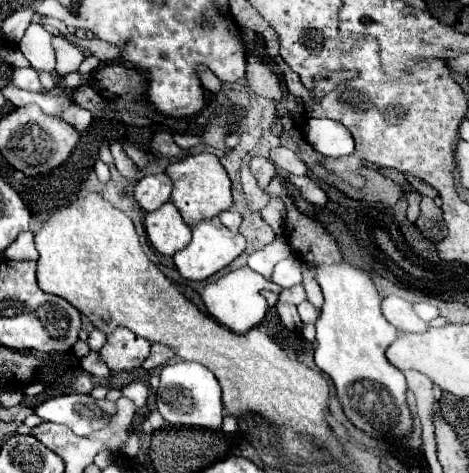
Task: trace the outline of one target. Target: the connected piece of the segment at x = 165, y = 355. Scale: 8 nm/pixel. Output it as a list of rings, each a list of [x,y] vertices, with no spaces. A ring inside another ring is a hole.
[[[152,344],[150,356],[142,362],[142,368],[144,368],[144,370],[152,370],[152,368],[156,368],[156,366],[166,364],[172,356],[174,356],[174,352],[172,352],[170,348],[166,348],[166,346],[162,346],[162,344]]]

